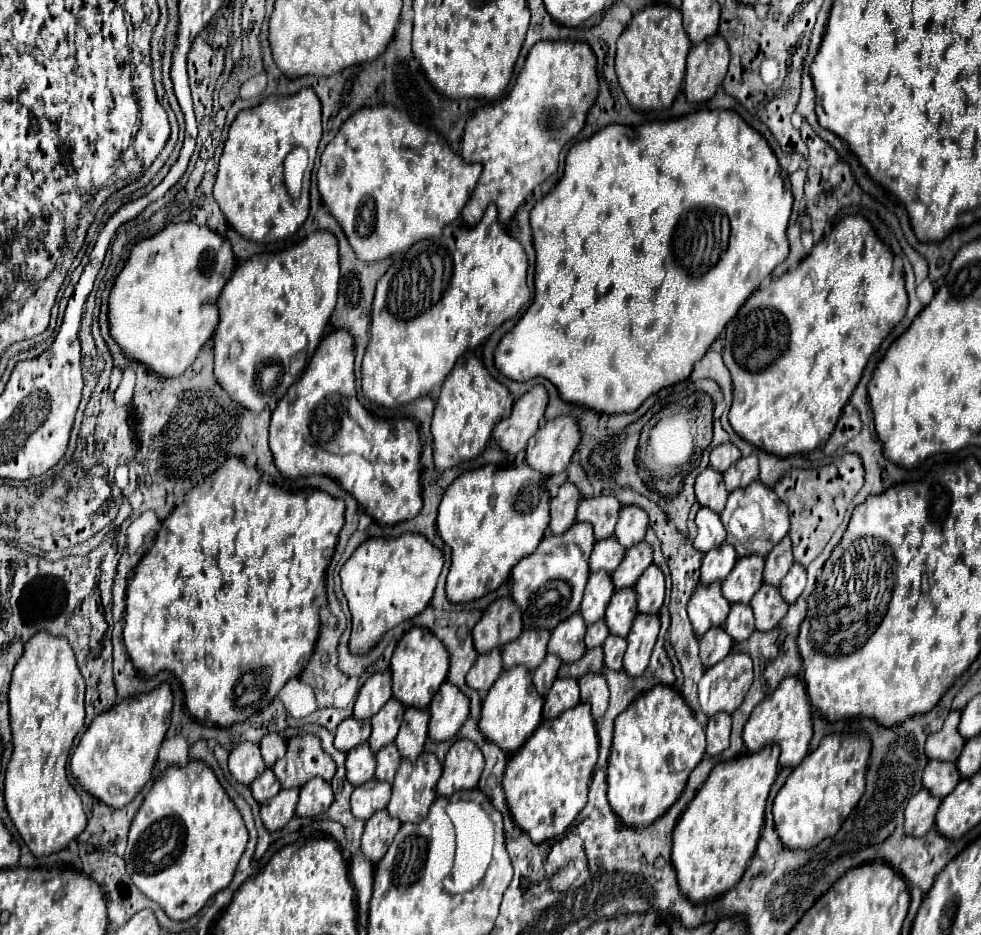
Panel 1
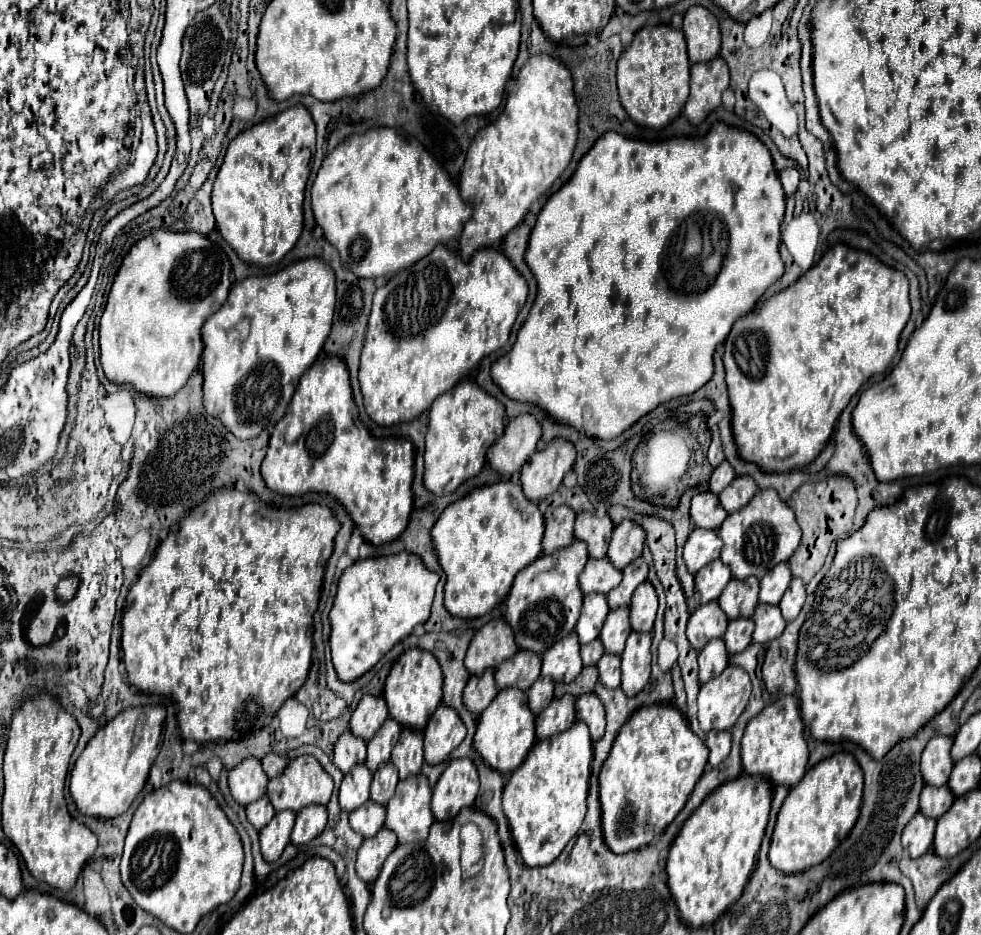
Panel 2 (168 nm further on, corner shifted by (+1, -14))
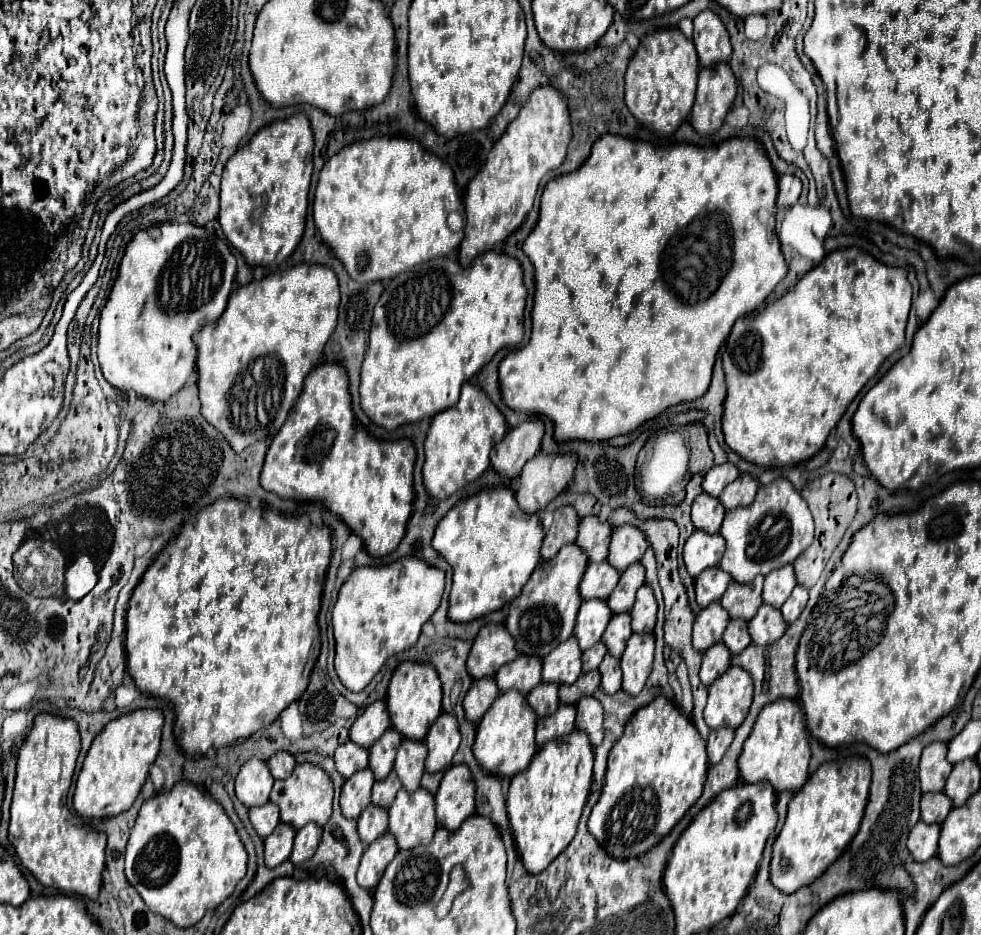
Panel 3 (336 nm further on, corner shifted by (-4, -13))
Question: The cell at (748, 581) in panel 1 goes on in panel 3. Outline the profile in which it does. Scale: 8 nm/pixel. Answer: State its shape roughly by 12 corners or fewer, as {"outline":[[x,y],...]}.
{"outline":[[763,576],[733,580],[721,604],[731,618],[751,620],[763,604]]}

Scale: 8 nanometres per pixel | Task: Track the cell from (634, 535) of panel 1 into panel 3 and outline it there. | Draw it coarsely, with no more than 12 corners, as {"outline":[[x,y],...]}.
{"outline":[[635,526],[613,530],[607,562],[617,572],[639,562],[647,540]]}

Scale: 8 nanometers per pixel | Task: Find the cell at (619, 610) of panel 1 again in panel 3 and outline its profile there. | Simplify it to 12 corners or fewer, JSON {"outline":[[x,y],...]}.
{"outline":[[627,612],[613,614],[601,642],[621,658],[631,636]]}

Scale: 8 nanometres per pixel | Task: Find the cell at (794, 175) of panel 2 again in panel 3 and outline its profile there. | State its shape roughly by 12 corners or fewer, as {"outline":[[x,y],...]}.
{"outline":[[779,176],[777,208],[793,206],[801,194],[801,180]]}

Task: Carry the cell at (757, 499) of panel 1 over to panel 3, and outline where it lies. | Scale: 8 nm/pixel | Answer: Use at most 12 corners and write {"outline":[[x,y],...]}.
{"outline":[[787,478],[725,514],[719,568],[751,582],[813,542],[807,502]]}

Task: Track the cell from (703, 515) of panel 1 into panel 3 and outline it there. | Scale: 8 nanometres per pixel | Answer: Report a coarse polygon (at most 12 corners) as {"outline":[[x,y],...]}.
{"outline":[[695,530],[683,548],[687,572],[695,578],[717,566],[721,534]]}

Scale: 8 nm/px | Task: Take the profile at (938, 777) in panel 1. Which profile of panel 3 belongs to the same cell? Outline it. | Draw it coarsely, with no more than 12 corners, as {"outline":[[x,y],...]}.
{"outline":[[943,792],[923,794],[921,820],[941,824],[951,800]]}

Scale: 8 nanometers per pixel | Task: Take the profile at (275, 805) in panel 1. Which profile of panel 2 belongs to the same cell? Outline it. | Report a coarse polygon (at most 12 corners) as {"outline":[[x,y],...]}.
{"outline":[[294,811],[276,813],[260,829],[266,861],[276,861],[290,841]]}

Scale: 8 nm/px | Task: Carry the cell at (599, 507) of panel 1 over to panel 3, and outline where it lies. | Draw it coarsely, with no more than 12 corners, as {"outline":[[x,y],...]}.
{"outline":[[585,516],[575,544],[589,562],[609,554],[613,528]]}

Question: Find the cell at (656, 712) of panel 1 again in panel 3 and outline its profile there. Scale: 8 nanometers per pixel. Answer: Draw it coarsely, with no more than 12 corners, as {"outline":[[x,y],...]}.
{"outline":[[665,696],[615,742],[589,832],[617,860],[703,794],[705,740]]}

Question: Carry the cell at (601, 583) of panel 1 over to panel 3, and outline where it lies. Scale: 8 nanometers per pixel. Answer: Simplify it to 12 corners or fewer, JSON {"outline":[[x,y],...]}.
{"outline":[[585,600],[575,638],[581,650],[595,646],[611,618],[605,600]]}

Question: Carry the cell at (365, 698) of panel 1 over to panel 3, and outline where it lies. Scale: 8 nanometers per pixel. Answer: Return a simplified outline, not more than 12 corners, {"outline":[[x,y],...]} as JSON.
{"outline":[[373,702],[349,728],[351,742],[371,748],[391,728],[385,702]]}

